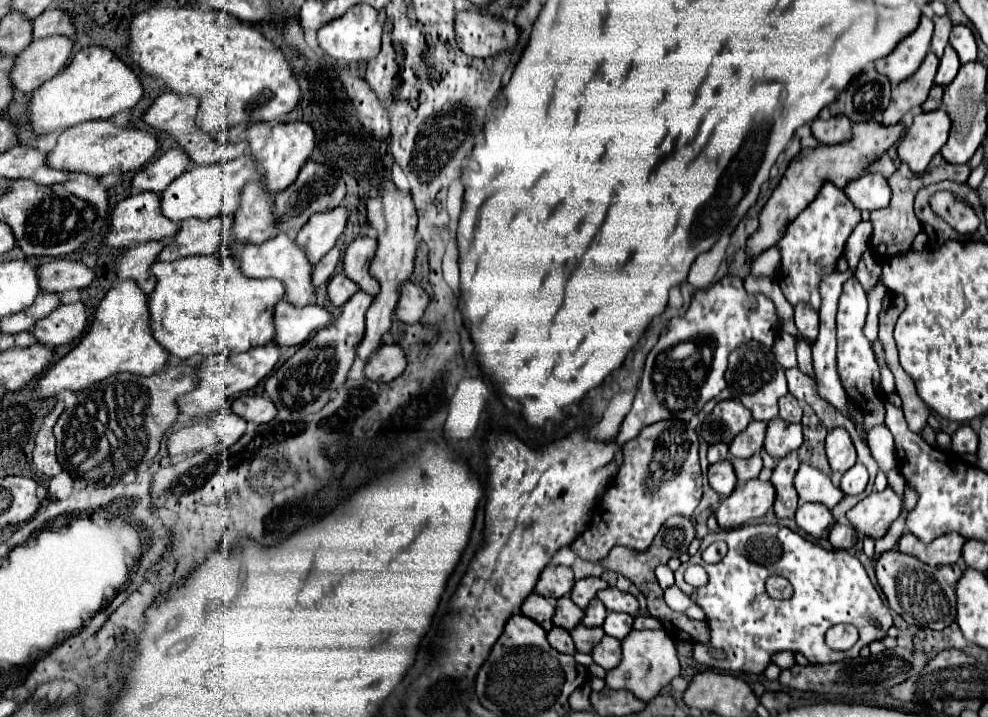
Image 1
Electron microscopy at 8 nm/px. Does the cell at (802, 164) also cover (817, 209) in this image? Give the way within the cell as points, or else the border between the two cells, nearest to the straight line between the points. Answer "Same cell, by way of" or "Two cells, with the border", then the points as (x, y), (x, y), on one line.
Two cells, with the border (777, 245), (780, 238), (786, 233), (788, 226), (816, 198), (820, 188), (826, 182), (831, 182), (836, 188), (843, 189)

